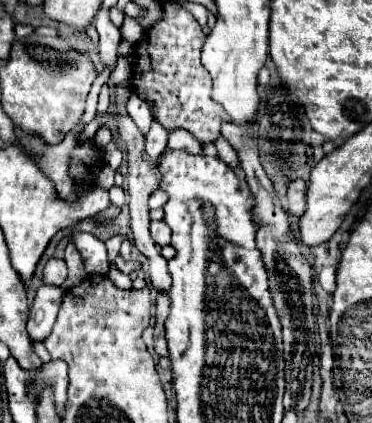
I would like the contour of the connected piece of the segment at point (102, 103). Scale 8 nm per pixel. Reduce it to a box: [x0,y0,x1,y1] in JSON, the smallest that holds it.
[97,85,115,116]

